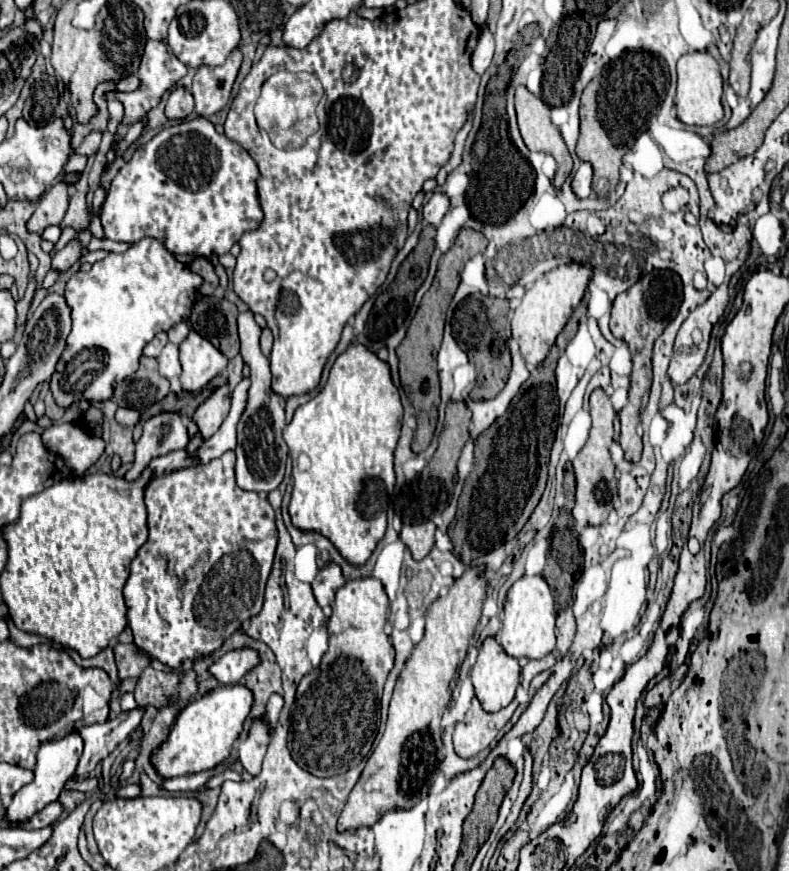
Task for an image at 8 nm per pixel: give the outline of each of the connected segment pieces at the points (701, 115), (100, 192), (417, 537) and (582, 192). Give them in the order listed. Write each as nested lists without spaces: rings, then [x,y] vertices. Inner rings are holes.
[[[691,51],[683,55],[677,63],[677,95],[675,95],[675,107],[677,117],[685,125],[715,125],[723,119],[723,107],[721,107],[721,93],[723,93],[723,79],[719,71],[719,63],[705,51]]]
[[[99,185],[95,189],[95,195],[93,195],[93,213],[99,217],[101,215],[101,209],[103,209],[103,203],[105,203],[105,197],[107,197],[107,191],[103,185]]]
[[[427,521],[427,523],[421,523],[421,525],[405,525],[401,529],[399,537],[411,549],[413,559],[421,561],[435,545],[433,533],[435,533],[435,525],[431,521]]]
[[[589,163],[579,165],[579,169],[573,175],[571,189],[577,199],[585,199],[591,195],[591,165]]]

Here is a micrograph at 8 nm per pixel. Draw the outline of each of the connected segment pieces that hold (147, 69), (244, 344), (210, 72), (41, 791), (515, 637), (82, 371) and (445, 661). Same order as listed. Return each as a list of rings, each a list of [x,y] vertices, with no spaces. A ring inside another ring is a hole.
[[[147,41],[143,55],[141,55],[141,65],[139,65],[139,87],[135,91],[109,91],[105,93],[105,99],[117,99],[119,103],[123,103],[125,115],[123,115],[123,125],[131,125],[137,119],[141,119],[145,113],[149,113],[153,107],[159,105],[163,93],[181,77],[185,77],[187,73],[187,65],[181,63],[175,55],[169,53],[167,45],[163,41]]]
[[[245,311],[239,313],[239,337],[241,337],[241,355],[243,361],[251,369],[251,387],[249,387],[249,401],[237,425],[237,485],[245,491],[255,493],[271,493],[275,491],[285,475],[285,461],[287,461],[287,445],[283,441],[283,427],[285,423],[285,399],[271,391],[271,371],[269,359],[261,353],[259,337],[261,327],[255,323],[253,313]]]
[[[235,49],[225,65],[221,67],[203,65],[197,69],[197,75],[193,77],[191,93],[195,97],[195,111],[199,115],[209,117],[221,111],[229,103],[231,87],[241,67],[241,59],[243,59],[241,51]]]
[[[71,733],[69,737],[63,737],[61,741],[49,741],[45,745],[41,745],[39,753],[37,753],[37,765],[35,765],[35,779],[33,783],[25,785],[23,789],[19,789],[11,801],[11,805],[5,811],[5,819],[13,825],[25,823],[29,821],[29,817],[33,817],[33,813],[39,813],[45,805],[57,801],[65,781],[69,777],[73,777],[75,769],[77,769],[77,761],[81,757],[83,751],[83,741],[79,737],[79,733]]]
[[[541,575],[521,577],[507,593],[505,611],[503,611],[503,627],[497,633],[497,641],[505,649],[507,655],[521,659],[543,659],[555,649],[555,629],[557,611],[554,596],[549,585]]]
[[[145,237],[125,253],[111,253],[103,261],[97,261],[91,271],[77,271],[65,287],[65,301],[71,309],[71,333],[67,337],[65,353],[61,355],[55,373],[49,381],[53,399],[59,407],[69,409],[75,401],[107,401],[113,395],[117,381],[133,375],[139,367],[143,347],[155,337],[155,333],[173,327],[179,321],[189,321],[197,287],[203,279],[179,263],[157,239]]]
[[[477,565],[467,569],[447,591],[447,595],[439,597],[437,601],[433,601],[427,609],[427,625],[425,625],[425,637],[415,645],[411,657],[405,663],[403,673],[397,679],[391,703],[389,703],[389,717],[385,723],[385,733],[379,741],[379,745],[375,747],[373,755],[367,759],[367,765],[357,781],[357,785],[353,787],[353,791],[349,793],[349,799],[345,803],[345,809],[339,817],[339,831],[345,829],[357,829],[357,827],[371,827],[375,821],[379,821],[383,817],[383,813],[387,813],[389,809],[407,809],[413,807],[415,803],[419,803],[423,797],[427,797],[431,785],[433,785],[433,777],[437,773],[439,767],[439,749],[443,747],[441,735],[441,715],[451,699],[451,691],[457,683],[459,677],[459,667],[465,659],[469,641],[475,633],[475,627],[479,623],[481,617],[481,605],[485,601],[485,593],[487,593],[487,575],[485,575],[485,565]]]

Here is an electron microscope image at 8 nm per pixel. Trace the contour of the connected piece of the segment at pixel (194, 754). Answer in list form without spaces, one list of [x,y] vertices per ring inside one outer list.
[[[221,685],[219,689],[185,705],[173,721],[167,739],[151,753],[151,765],[155,767],[157,775],[161,779],[173,779],[217,767],[233,751],[233,743],[243,729],[251,703],[253,695],[247,687]]]

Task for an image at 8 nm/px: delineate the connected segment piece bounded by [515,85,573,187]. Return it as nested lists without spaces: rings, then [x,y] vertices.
[[[519,85],[515,91],[515,111],[525,145],[533,151],[543,151],[555,157],[559,169],[555,173],[553,185],[561,187],[573,169],[573,159],[559,129],[551,123],[549,105]]]

